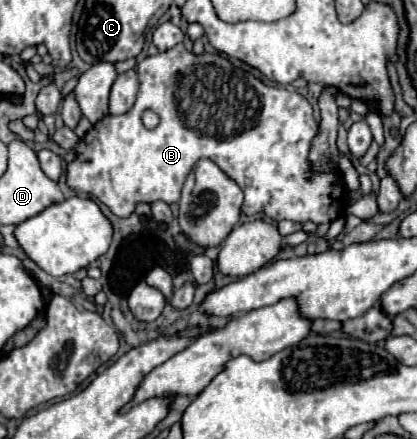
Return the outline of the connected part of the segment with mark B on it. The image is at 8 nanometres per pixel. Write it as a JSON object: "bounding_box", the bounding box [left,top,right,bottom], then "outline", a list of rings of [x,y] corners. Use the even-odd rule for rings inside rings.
{"bounding_box":[67,44,347,224],"outline":[[[177,44],[175,48],[163,52],[163,54],[157,54],[155,58],[145,58],[143,62],[139,62],[137,66],[137,76],[139,76],[139,92],[137,92],[137,100],[133,104],[133,108],[127,112],[127,114],[121,114],[121,116],[105,116],[103,120],[99,120],[99,124],[95,124],[77,144],[75,152],[77,152],[77,158],[69,164],[67,168],[67,184],[73,188],[73,190],[81,190],[85,194],[89,194],[91,198],[97,198],[99,202],[103,202],[105,206],[111,208],[113,214],[117,216],[129,216],[133,210],[135,210],[135,204],[137,202],[155,202],[155,200],[161,200],[165,204],[173,204],[179,200],[181,196],[181,188],[183,188],[183,182],[187,178],[187,174],[191,172],[191,168],[195,166],[195,162],[199,158],[209,158],[213,160],[219,168],[223,168],[223,172],[227,172],[227,176],[231,176],[239,186],[241,190],[245,192],[245,202],[243,202],[243,214],[247,216],[253,216],[257,212],[263,212],[267,214],[269,218],[273,220],[293,220],[293,222],[315,222],[315,224],[321,224],[321,222],[333,222],[337,218],[337,214],[341,210],[347,208],[347,192],[345,188],[337,182],[337,176],[335,174],[311,174],[309,172],[309,160],[307,160],[307,154],[309,154],[309,146],[311,146],[311,140],[315,138],[315,132],[319,130],[315,118],[313,118],[313,108],[311,104],[307,102],[305,96],[297,94],[297,92],[289,92],[285,88],[275,88],[275,86],[267,86],[263,84],[261,80],[257,80],[253,74],[245,72],[245,70],[239,70],[235,68],[227,58],[221,58],[219,54],[195,54],[193,58],[193,52],[189,52],[183,44]],[[143,110],[153,110],[153,112],[161,112],[161,122],[157,128],[153,130],[147,130],[141,122],[141,114]],[[221,124],[227,124],[227,140],[223,138],[217,138],[221,136]]]}

